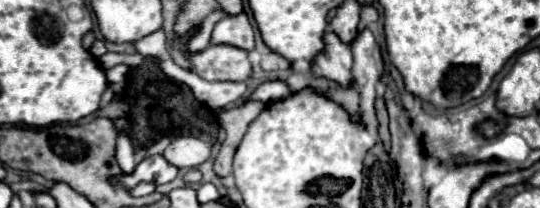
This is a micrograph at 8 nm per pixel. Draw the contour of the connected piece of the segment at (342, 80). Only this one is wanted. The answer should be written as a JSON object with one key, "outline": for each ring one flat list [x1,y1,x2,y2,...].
{"outline":[[327,33,325,35,325,49,323,49,323,53,319,53,315,57,315,65,313,65,315,75,335,81,343,89,349,89,355,85,353,75,351,75,351,67,353,67,353,57,351,57,349,45,341,43,335,33]]}

